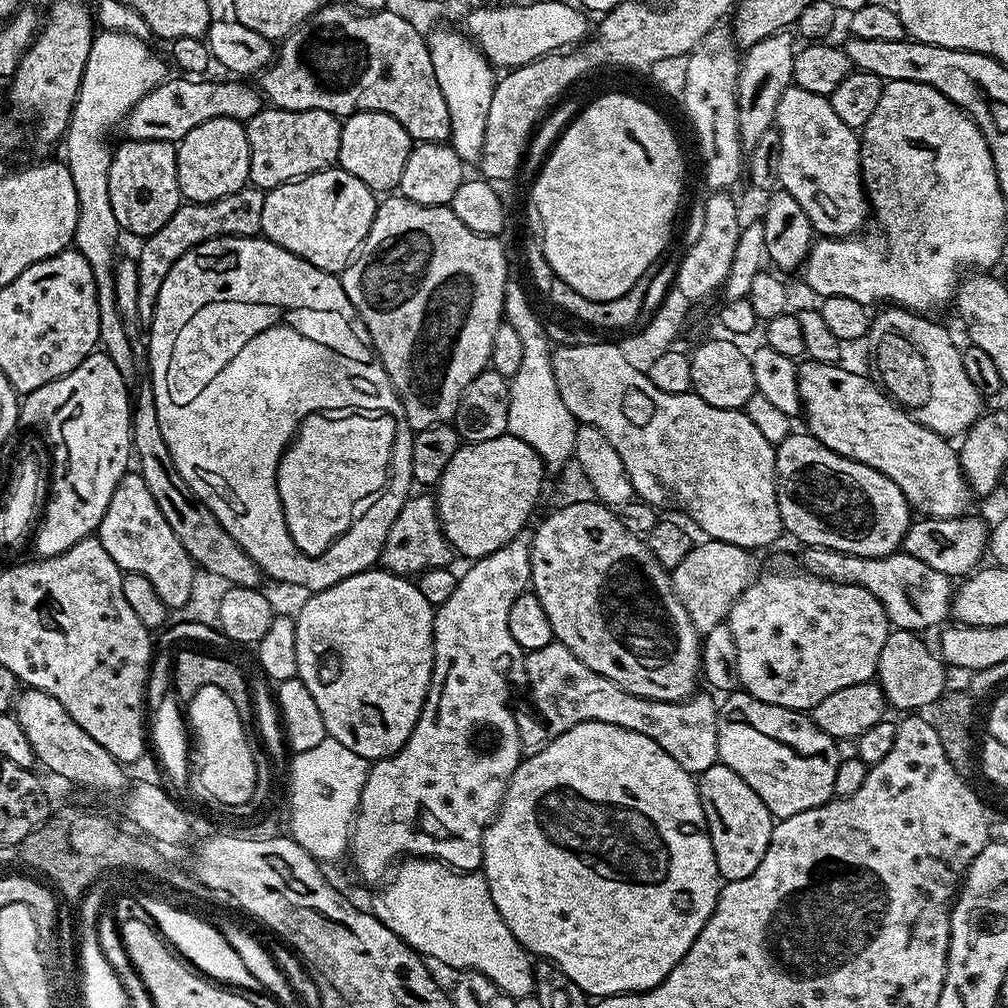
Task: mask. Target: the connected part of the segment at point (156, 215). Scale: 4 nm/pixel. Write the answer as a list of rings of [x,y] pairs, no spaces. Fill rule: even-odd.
[[[125,139],[111,153],[108,161],[110,174],[110,206],[114,210],[114,218],[119,222],[125,233],[133,232],[137,238],[154,234],[165,222],[172,217],[174,210],[182,202],[180,187],[178,186],[178,170],[176,169],[177,145],[170,141],[132,140]]]

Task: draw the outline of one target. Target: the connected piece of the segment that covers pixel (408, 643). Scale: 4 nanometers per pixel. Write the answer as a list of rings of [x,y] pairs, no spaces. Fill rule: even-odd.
[[[369,570],[359,572],[334,586],[321,592],[311,593],[308,601],[301,606],[300,612],[295,613],[296,641],[298,642],[298,679],[310,690],[314,702],[318,702],[318,710],[322,710],[322,722],[326,722],[326,730],[331,739],[342,742],[346,750],[354,750],[364,760],[375,762],[393,756],[410,738],[418,718],[422,714],[422,706],[426,702],[426,694],[432,677],[432,663],[434,662],[434,642],[432,641],[432,622],[434,619],[434,604],[424,597],[420,588],[415,588],[413,581],[407,576],[396,576],[392,572],[383,570]]]

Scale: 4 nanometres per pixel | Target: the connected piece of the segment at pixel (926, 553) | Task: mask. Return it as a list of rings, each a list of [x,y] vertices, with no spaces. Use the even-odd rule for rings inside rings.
[[[972,514],[954,519],[934,519],[921,517],[915,519],[903,538],[901,549],[908,555],[918,558],[926,566],[950,578],[969,575],[980,563],[982,554],[985,555],[990,535],[989,525]]]

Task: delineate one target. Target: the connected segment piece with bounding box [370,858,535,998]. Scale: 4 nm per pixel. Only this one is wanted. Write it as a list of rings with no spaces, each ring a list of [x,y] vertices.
[[[408,858],[399,867],[395,869],[396,877],[394,872],[370,905],[371,911],[387,928],[394,930],[394,934],[402,938],[402,942],[409,944],[415,952],[428,960],[437,959],[461,970],[480,972],[510,997],[533,995],[533,957],[514,938],[514,934],[510,934],[506,922],[502,922],[502,914],[498,914],[498,906],[494,906],[488,884],[479,871],[462,872],[440,860],[427,858]]]

